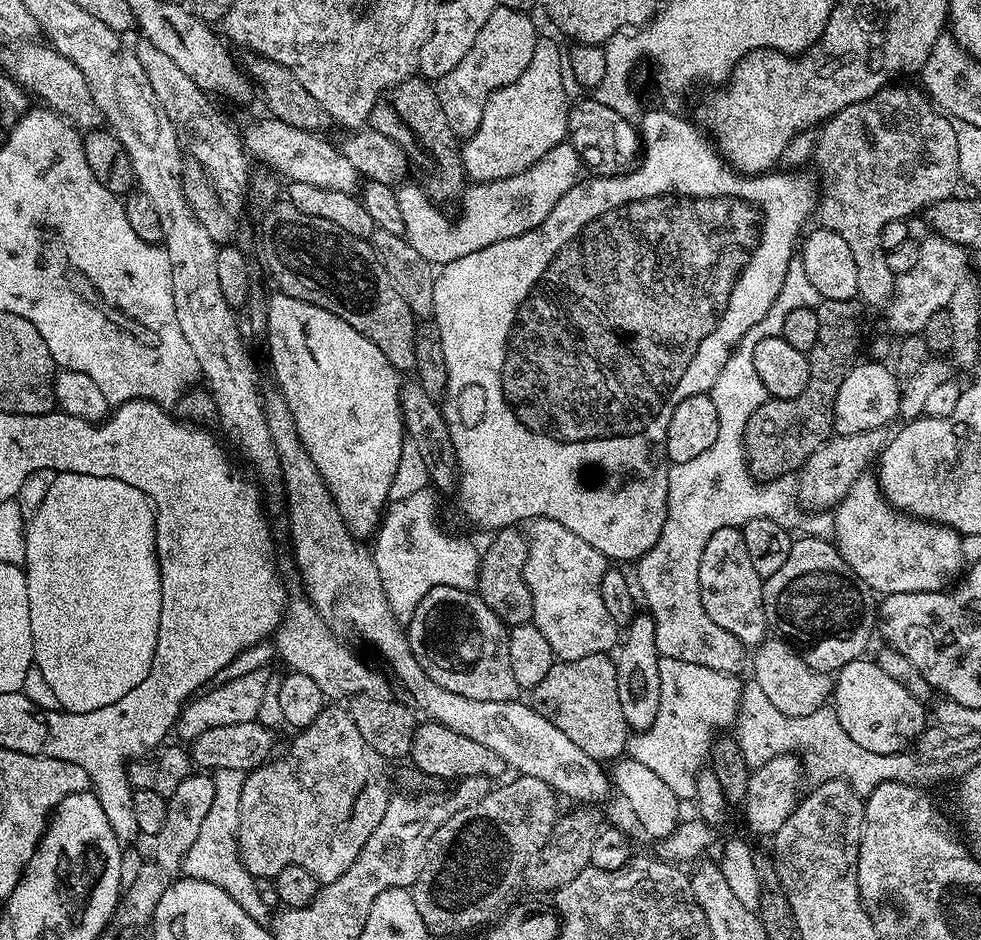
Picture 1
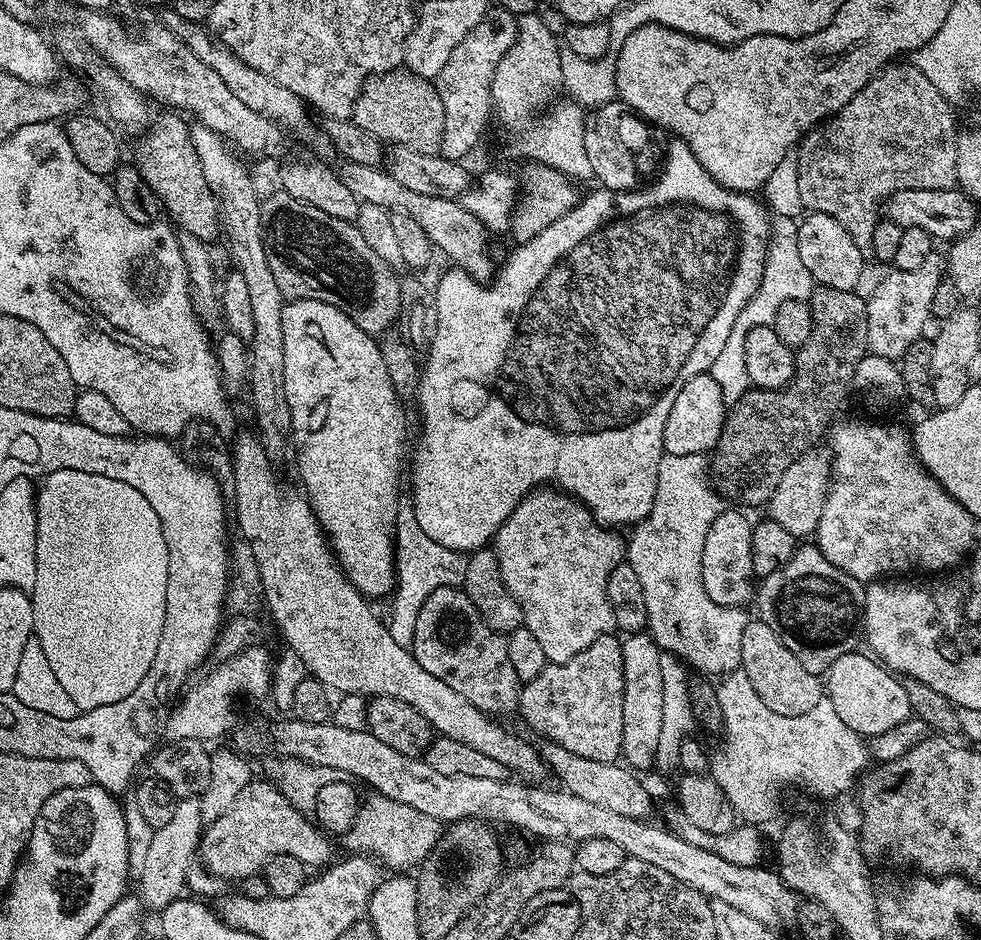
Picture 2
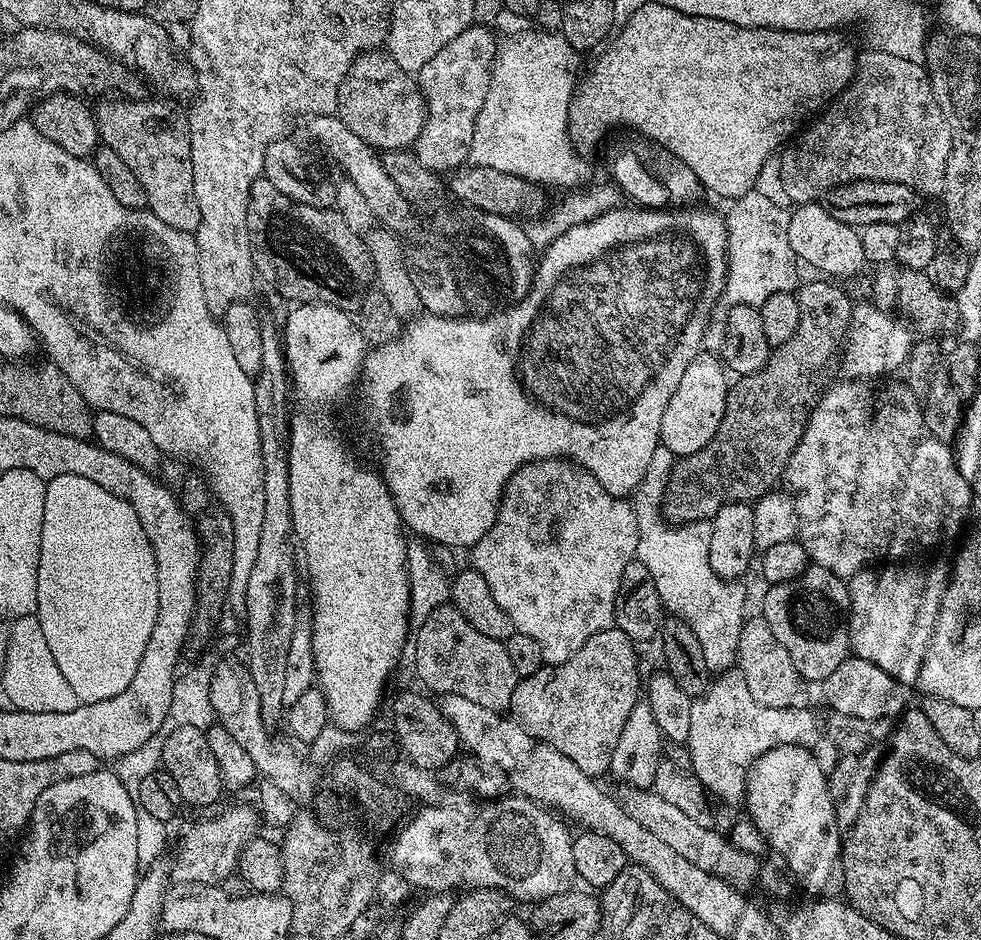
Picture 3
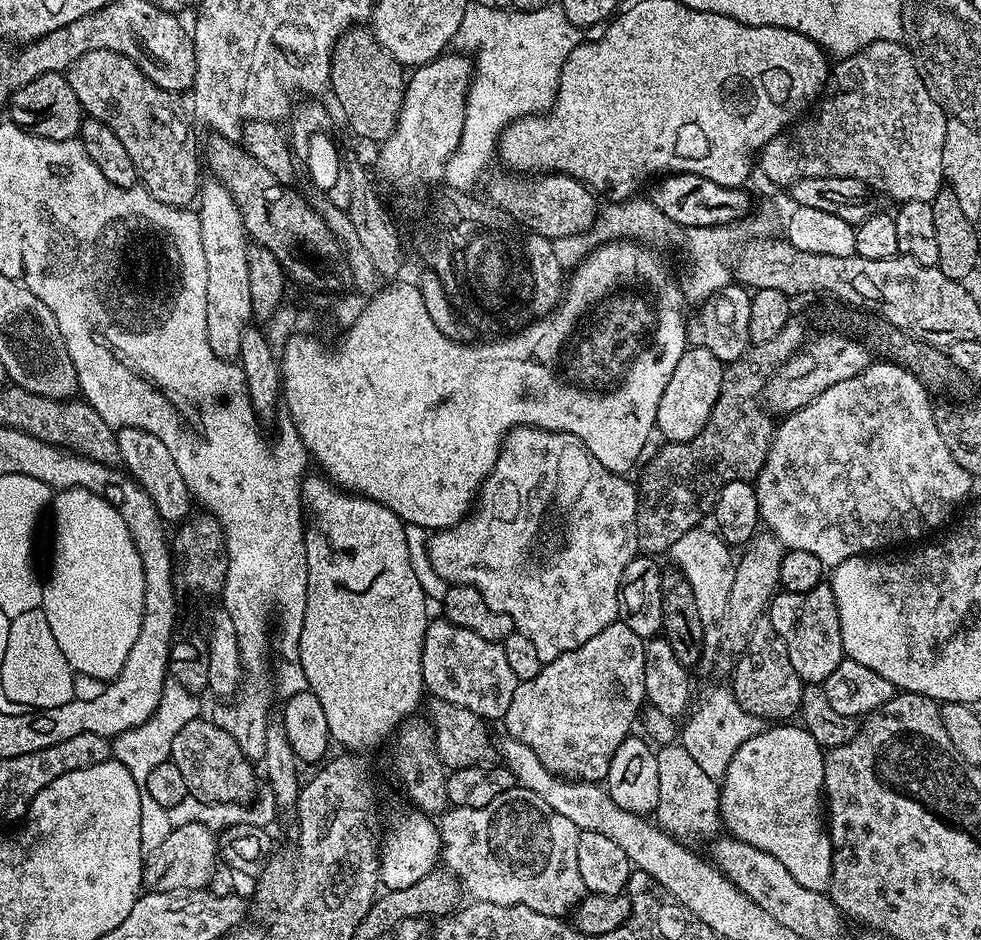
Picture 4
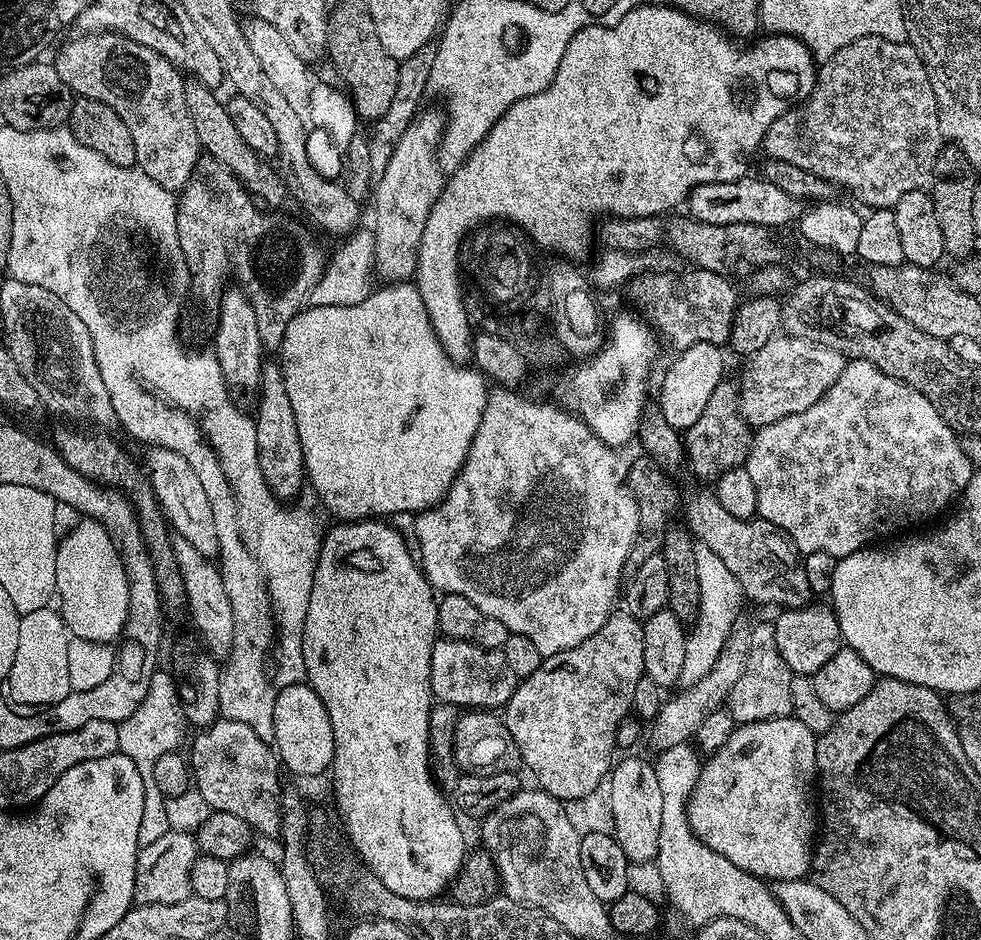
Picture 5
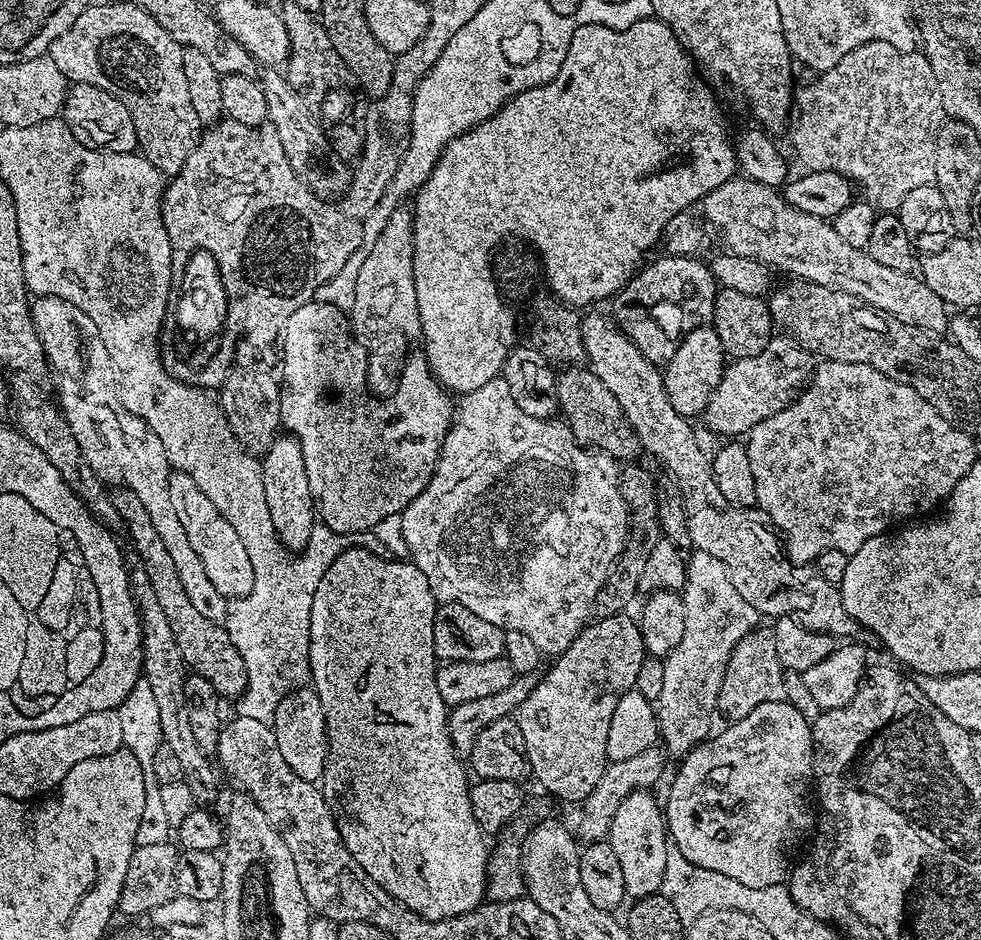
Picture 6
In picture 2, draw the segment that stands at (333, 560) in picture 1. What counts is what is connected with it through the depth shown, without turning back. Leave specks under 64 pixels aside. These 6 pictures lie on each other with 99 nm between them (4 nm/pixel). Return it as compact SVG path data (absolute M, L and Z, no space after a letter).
M551 742L545 743L542 755L545 765L561 780L563 791L578 794L586 802L594 802L594 806L606 806L606 810L614 810L625 818L647 821L652 812L652 796L648 788L639 780L637 773L631 767L617 762L593 762L591 758L580 758L562 746Z

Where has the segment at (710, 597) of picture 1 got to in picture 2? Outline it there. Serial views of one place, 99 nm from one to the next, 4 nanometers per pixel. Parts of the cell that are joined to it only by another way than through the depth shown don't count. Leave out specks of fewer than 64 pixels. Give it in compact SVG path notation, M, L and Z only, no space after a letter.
M725 510L714 518L710 534L706 534L706 546L702 546L702 582L706 594L710 594L718 606L744 608L753 603L754 580L750 562L753 527L753 521L748 521L742 513Z

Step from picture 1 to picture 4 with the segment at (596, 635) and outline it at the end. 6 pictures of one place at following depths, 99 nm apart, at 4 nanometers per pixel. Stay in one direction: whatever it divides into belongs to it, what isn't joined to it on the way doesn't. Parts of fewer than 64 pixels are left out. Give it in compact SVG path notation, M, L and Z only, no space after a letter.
M517 426L504 437L500 445L500 453L484 480L484 485L474 501L474 507L464 519L459 520L452 528L442 528L431 533L428 540L428 560L432 568L448 580L449 585L465 584L474 586L486 600L490 610L498 610L502 614L510 614L515 631L526 634L530 642L534 642L534 650L538 650L541 664L549 664L554 658L566 654L570 650L578 650L582 642L590 642L598 630L606 630L606 626L617 623L620 615L620 583L626 566L638 555L637 521L639 498L637 485L628 481L627 475L606 470L602 462L595 460L586 450L586 446L574 434L569 432L548 432L544 428L525 428Z

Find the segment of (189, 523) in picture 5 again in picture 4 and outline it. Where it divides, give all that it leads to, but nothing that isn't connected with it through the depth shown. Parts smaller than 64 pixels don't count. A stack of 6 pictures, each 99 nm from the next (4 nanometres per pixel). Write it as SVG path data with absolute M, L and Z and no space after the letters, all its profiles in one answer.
M137 428L119 429L116 438L123 471L140 484L142 490L146 490L146 494L156 508L156 513L160 515L161 521L176 520L175 522L183 522L187 520L193 511L194 500L178 470L178 466L174 462L174 458L170 454L170 450L166 450L166 445L160 439L154 438L154 434Z

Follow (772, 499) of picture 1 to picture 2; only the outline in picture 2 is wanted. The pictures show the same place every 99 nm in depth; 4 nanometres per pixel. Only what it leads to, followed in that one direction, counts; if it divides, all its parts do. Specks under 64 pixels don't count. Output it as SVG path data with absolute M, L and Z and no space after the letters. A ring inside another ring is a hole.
M810 270L807 272L768 272L768 276L762 274L760 281L763 282L764 288L758 286L758 290L751 299L752 308L748 308L748 312L744 312L744 316L738 314L740 324L735 324L736 332L730 332L730 338L726 338L726 346L722 346L722 351L718 353L718 358L714 358L710 369L714 382L718 382L718 386L722 386L722 394L725 401L728 402L739 400L744 392L747 392L750 388L748 375L746 374L746 334L750 330L754 330L754 326L771 324L774 314L778 310L778 306L782 306L782 302L790 302L791 300L809 301L814 289L814 281ZM664 455L658 462L658 490L654 494L654 506L648 517L631 529L632 537L626 540L626 562L634 566L634 574L642 582L642 594L646 596L705 596L702 582L702 546L706 546L706 534L726 504L710 479L710 460L702 456Z

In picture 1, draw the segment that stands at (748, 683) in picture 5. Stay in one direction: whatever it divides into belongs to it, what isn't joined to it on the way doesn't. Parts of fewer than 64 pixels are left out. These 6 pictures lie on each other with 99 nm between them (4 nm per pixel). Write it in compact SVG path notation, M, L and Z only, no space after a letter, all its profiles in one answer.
M783 638L765 639L764 643L755 649L750 660L754 680L762 686L762 691L770 698L771 705L782 714L804 716L813 714L819 708L829 703L834 687L833 681L825 673L806 666L799 651L789 641Z

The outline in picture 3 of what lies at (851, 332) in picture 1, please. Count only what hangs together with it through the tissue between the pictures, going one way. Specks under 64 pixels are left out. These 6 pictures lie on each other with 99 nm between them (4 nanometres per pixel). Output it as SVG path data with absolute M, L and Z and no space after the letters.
M816 278L797 289L799 326L793 337L777 345L766 366L754 374L737 377L730 385L726 400L726 413L714 437L695 454L675 461L664 494L663 513L669 523L687 524L709 521L727 503L755 503L771 491L781 479L794 447L805 432L808 416L820 396L818 374L822 373L843 347L849 323L852 320L853 300L833 281Z

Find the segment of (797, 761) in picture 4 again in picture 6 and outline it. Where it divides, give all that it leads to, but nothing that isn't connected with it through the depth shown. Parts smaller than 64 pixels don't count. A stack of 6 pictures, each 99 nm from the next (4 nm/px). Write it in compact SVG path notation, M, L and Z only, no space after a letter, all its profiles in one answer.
M785 699L779 700L778 702L762 702L762 706L754 706L754 710L750 710L750 714L746 714L746 718L737 720L735 722L729 723L728 728L724 728L720 733L713 735L711 738L704 740L703 743L696 745L696 747L689 750L687 756L679 761L678 766L680 769L676 772L676 777L672 780L672 785L668 788L668 801L664 800L663 814L664 821L667 824L667 834L670 837L671 843L676 849L678 849L686 859L691 862L694 866L702 866L702 870L718 870L718 874L726 874L729 878L734 878L738 882L742 882L742 886L754 886L755 888L761 888L762 886L774 886L775 884L784 884L788 879L788 874L790 871L790 859L788 860L788 851L803 838L804 835L811 833L814 828L814 808L810 803L810 785L813 783L812 778L812 726L810 720L803 717L801 713L794 708L794 706L787 703Z

